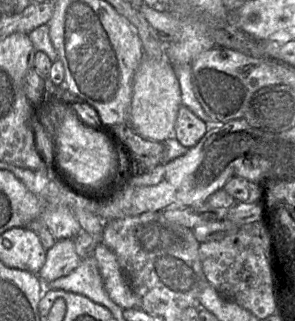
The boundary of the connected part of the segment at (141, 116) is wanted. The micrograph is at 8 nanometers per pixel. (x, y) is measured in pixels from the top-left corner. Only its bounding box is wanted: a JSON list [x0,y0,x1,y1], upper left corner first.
[129,53,182,142]

